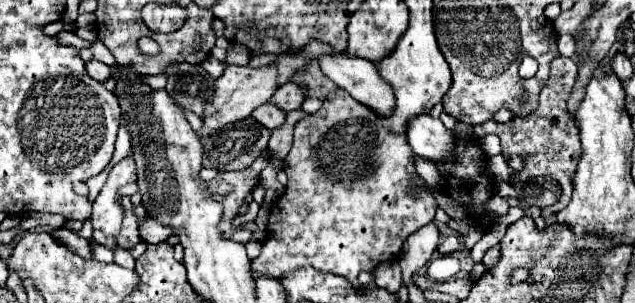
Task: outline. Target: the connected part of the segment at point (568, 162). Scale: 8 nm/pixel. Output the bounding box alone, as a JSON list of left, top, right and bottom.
[479,55,579,203]

